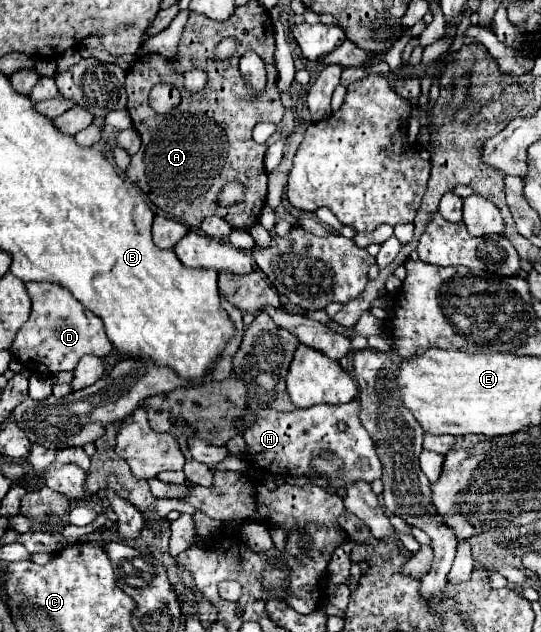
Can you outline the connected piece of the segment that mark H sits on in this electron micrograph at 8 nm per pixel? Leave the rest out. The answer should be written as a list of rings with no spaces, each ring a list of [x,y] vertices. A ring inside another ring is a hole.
[[[351,401],[347,405],[315,405],[309,409],[295,409],[291,413],[281,413],[273,409],[257,411],[255,423],[245,431],[243,439],[247,443],[249,459],[269,473],[277,477],[299,477],[313,475],[311,459],[321,453],[333,453],[343,461],[337,479],[331,479],[331,485],[345,487],[355,483],[357,479],[365,479],[373,483],[381,477],[381,463],[375,455],[375,445],[367,435],[365,427],[359,423],[359,401]],[[343,421],[347,425],[345,431],[337,429],[337,423]]]

